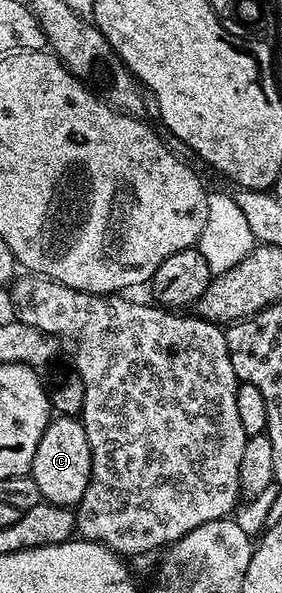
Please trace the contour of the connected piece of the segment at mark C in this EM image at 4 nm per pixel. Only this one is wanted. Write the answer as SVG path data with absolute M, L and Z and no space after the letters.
M59 415L53 416L49 420L46 431L38 443L38 451L34 451L30 476L34 479L34 483L38 483L38 491L47 504L69 507L79 505L82 495L86 495L86 487L92 478L92 452L90 443L86 439L83 420Z

